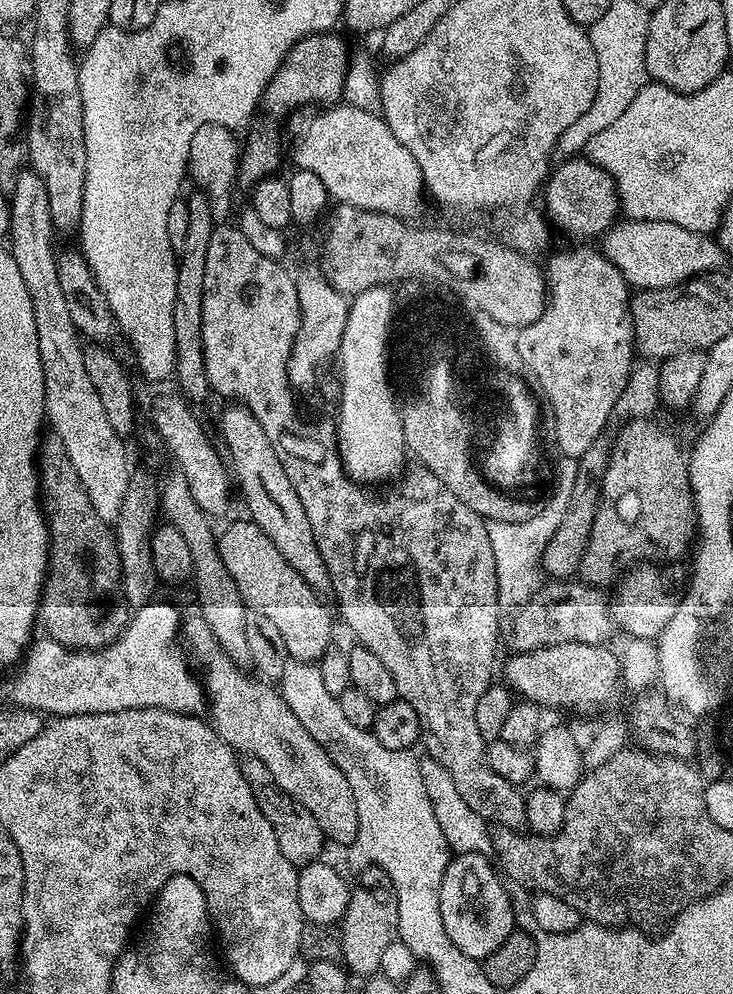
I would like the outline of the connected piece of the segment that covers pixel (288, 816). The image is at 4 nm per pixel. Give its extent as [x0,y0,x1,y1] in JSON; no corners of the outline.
[240,755,326,866]

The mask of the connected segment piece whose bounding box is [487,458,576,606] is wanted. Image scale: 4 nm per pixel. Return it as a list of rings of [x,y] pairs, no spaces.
[[[564,458],[559,461],[560,481],[556,484],[556,493],[543,505],[539,505],[536,515],[520,524],[507,524],[497,520],[487,521],[490,534],[490,546],[494,550],[494,562],[498,574],[498,594],[501,605],[519,606],[530,600],[542,585],[542,561],[546,546],[552,540],[558,526],[562,526],[562,518],[566,514],[566,506],[570,502],[570,494],[574,490],[576,477],[576,460]]]

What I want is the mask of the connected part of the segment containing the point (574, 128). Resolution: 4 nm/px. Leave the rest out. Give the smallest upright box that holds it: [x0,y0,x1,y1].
[555,2,649,158]

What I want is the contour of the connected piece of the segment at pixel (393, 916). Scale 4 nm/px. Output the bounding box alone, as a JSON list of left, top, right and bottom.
[338,866,398,978]

